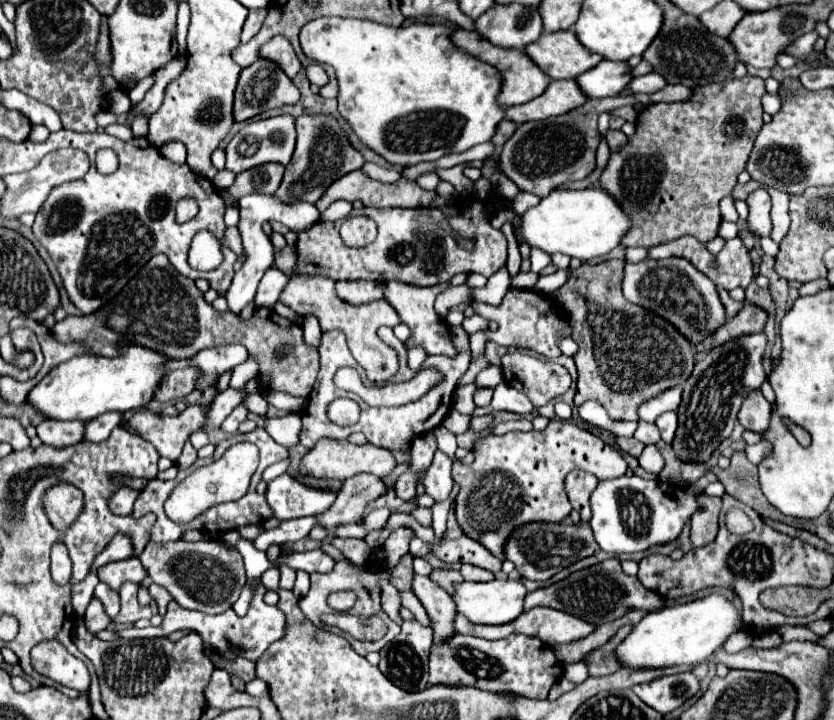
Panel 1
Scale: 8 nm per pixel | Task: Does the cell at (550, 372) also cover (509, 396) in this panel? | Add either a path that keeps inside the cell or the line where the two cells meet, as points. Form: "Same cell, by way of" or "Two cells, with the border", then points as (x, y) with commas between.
Two cells, with the border (504, 382), (507, 385), (511, 385), (511, 387), (515, 387), (517, 391), (525, 393), (536, 408)

